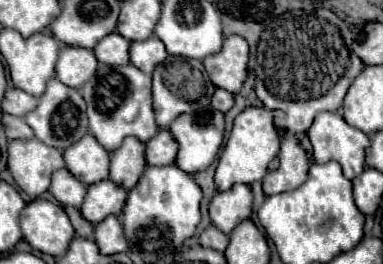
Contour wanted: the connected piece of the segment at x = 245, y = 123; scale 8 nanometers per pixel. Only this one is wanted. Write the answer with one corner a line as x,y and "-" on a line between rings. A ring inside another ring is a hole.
247,107
243,113
237,115
215,171
215,185
219,191
231,189
235,183
251,185
265,177
269,163
279,153
279,135
273,125
273,115
275,113
265,107

